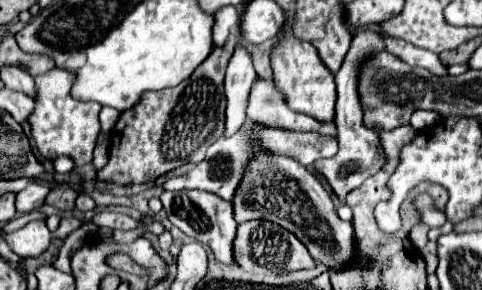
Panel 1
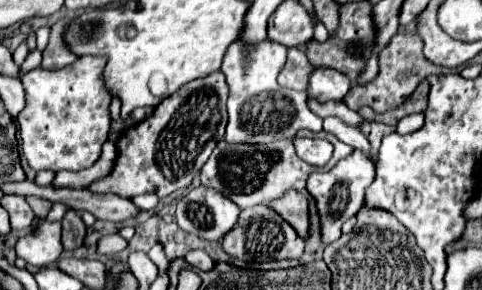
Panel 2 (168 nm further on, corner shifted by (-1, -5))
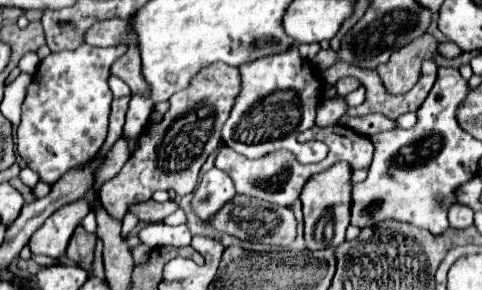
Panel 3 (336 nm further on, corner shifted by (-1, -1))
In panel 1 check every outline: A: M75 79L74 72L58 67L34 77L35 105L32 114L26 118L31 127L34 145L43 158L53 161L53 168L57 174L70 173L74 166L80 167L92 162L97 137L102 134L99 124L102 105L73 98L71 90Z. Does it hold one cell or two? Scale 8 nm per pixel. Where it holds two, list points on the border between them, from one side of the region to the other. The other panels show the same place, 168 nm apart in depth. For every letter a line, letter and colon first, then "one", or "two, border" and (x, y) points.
A: two, border (52, 160), (55, 157), (67, 155), (74, 165)

